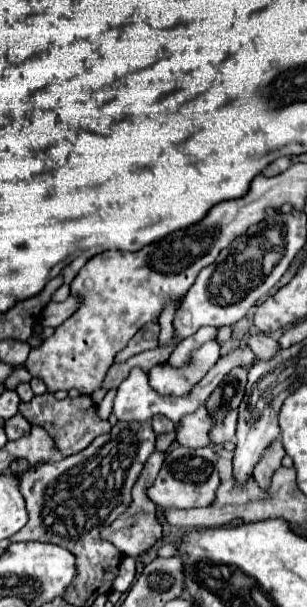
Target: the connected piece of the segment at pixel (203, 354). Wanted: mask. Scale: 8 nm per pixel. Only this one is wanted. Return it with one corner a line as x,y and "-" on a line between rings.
215,341
206,342
193,352
191,361
182,368
174,368
168,362
156,364
154,368
150,368
150,372
148,372
150,384
162,396
168,396
168,394
186,396
204,378
219,357
220,345

